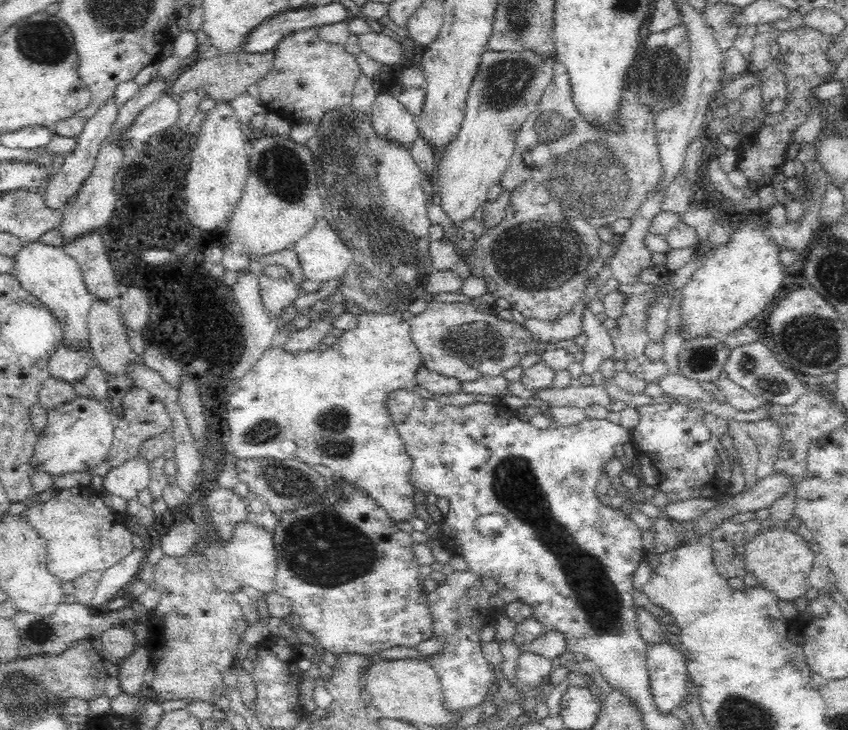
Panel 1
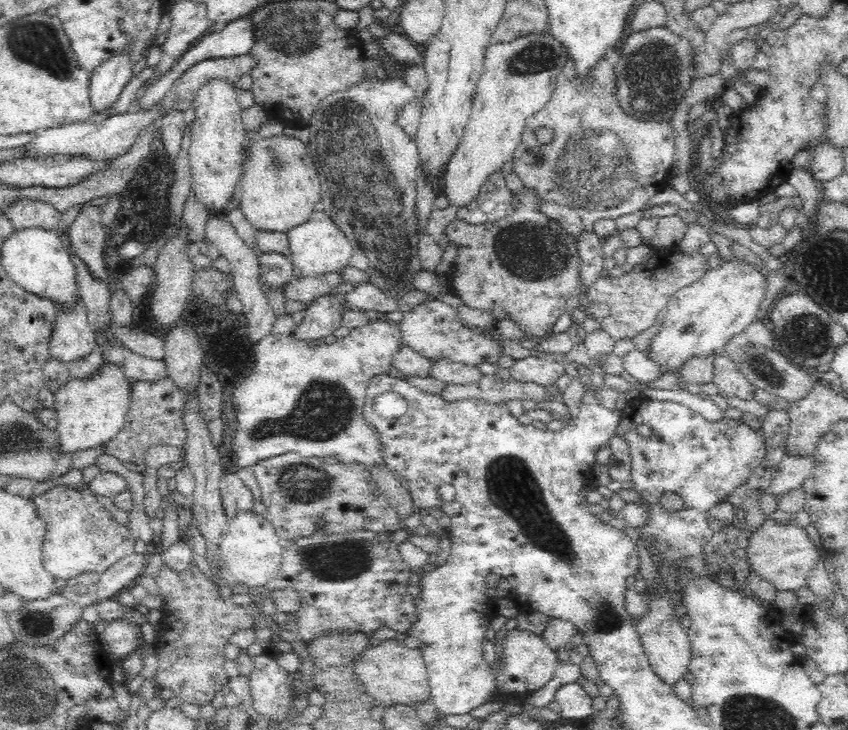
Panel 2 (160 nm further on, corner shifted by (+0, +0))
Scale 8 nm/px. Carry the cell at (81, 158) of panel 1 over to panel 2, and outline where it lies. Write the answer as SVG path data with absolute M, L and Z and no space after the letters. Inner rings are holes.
M122 53L110 57L91 72L89 99L94 108L94 117L89 119L91 122L107 117L105 110L116 102L122 89L130 82L134 65L130 55Z

